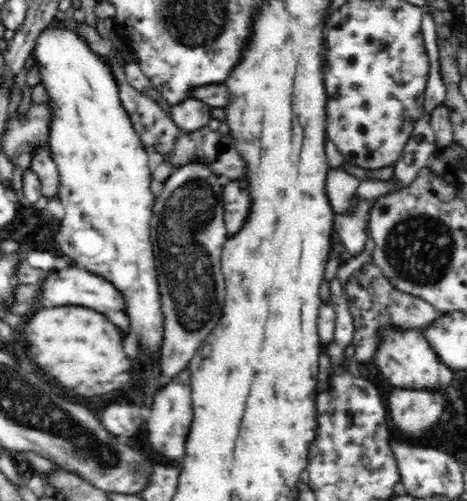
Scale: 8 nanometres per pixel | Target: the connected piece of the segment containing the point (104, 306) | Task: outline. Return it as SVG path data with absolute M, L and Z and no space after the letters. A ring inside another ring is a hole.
M66 268L62 272L50 274L44 282L40 282L40 298L42 300L50 300L50 306L86 306L98 312L106 312L106 310L124 310L124 298L122 294L104 278L100 276L92 276L86 270L80 268Z

